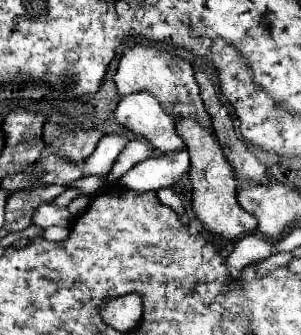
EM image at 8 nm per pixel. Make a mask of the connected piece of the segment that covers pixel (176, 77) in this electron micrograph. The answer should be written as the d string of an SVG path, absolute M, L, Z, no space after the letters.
M138 43L132 47L126 47L118 63L114 83L120 95L128 95L132 91L148 91L162 103L164 109L168 109L172 117L186 115L204 123L204 127L210 127L208 113L198 93L198 83L194 81L192 63L184 57L178 57L176 53L170 53L166 49L156 49L156 47L144 47Z

